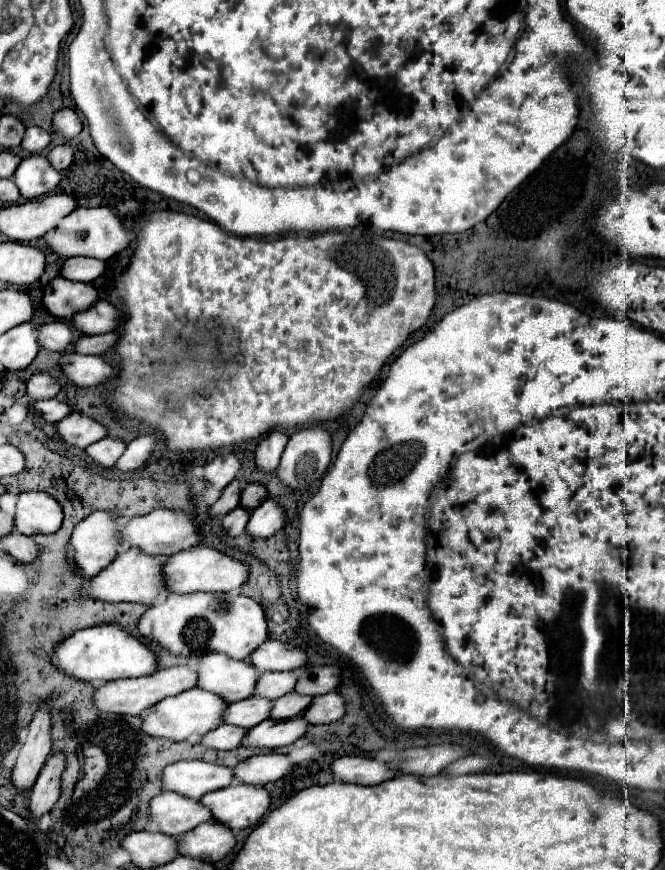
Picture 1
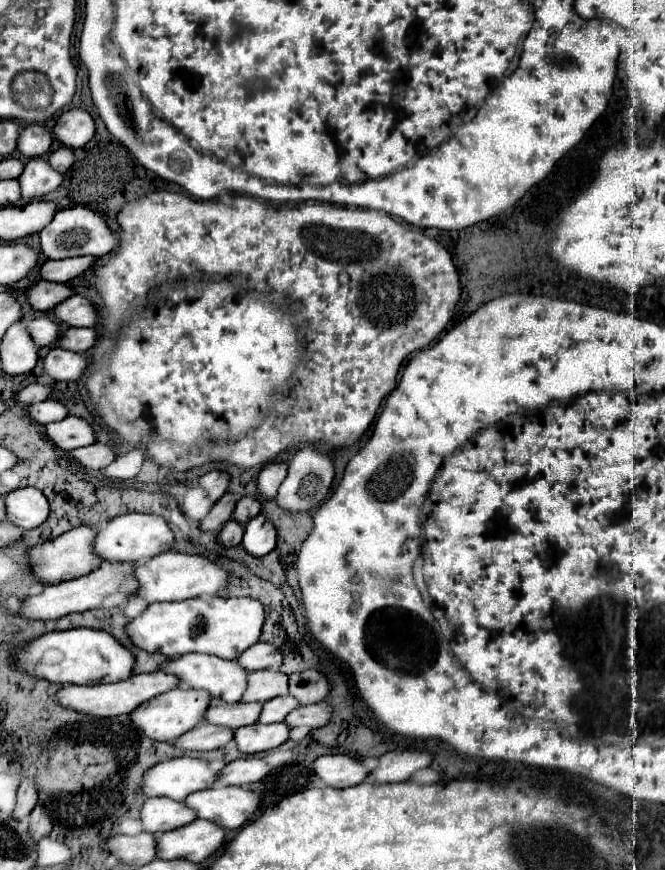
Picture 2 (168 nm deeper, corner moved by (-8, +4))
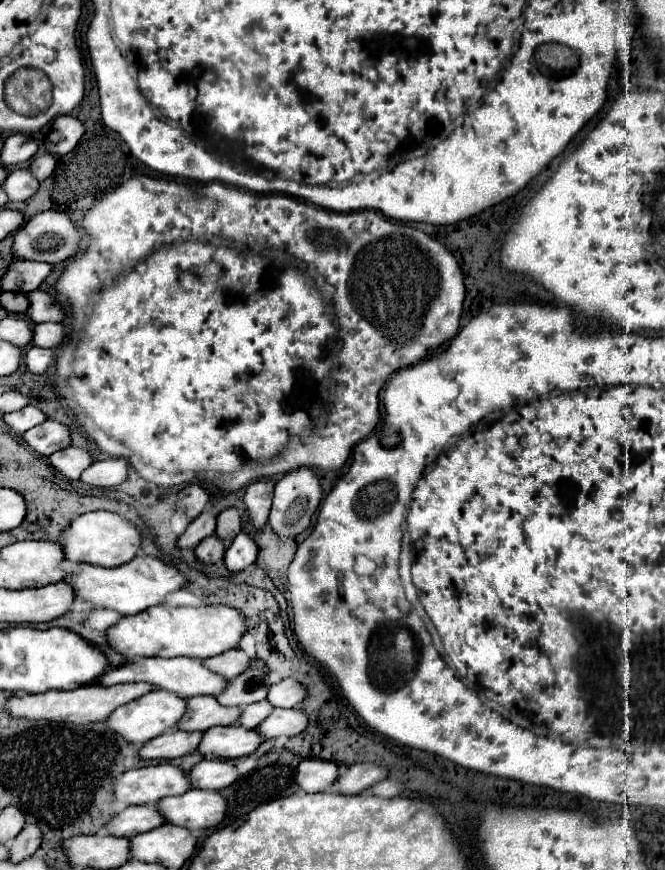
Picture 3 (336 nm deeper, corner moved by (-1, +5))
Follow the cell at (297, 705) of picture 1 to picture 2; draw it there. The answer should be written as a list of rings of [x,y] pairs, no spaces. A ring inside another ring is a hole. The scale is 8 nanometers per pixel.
[[[279,696],[275,700],[269,700],[263,704],[263,712],[259,716],[259,722],[263,724],[273,724],[273,722],[283,722],[291,710],[295,710],[299,702],[293,696]]]

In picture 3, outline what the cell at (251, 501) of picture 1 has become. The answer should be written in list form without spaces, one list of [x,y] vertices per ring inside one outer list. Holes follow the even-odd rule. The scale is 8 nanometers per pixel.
[[[226,509],[218,515],[218,525],[216,525],[216,535],[224,541],[230,543],[236,535],[240,533],[240,513],[238,509]]]

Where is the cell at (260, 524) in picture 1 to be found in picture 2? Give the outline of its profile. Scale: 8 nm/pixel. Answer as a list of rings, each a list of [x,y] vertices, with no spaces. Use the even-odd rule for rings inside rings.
[[[259,514],[245,524],[245,536],[243,536],[241,544],[249,554],[265,556],[277,544],[275,528],[271,528],[271,524],[267,524],[267,518],[263,514]]]

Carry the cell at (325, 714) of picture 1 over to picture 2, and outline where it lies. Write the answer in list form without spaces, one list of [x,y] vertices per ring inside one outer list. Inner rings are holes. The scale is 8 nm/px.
[[[319,702],[319,704],[309,704],[309,706],[299,706],[291,714],[287,714],[285,722],[295,728],[295,726],[309,726],[311,730],[329,724],[333,716],[333,708],[329,702]]]

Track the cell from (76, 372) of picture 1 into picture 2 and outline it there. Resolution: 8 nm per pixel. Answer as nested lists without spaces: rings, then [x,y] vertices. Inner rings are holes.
[[[59,346],[51,348],[47,358],[43,360],[47,374],[53,380],[65,380],[65,382],[75,382],[81,380],[81,376],[85,374],[89,360],[85,354],[77,354],[77,352],[69,352],[63,350]]]

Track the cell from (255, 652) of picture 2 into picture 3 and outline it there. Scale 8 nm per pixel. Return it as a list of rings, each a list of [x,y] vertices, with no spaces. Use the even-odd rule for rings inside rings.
[[[230,649],[230,651],[224,651],[216,657],[210,657],[210,659],[204,659],[202,661],[210,671],[218,673],[220,677],[224,677],[226,681],[234,679],[236,675],[244,673],[248,667],[250,667],[250,657],[244,653],[244,651],[238,651],[238,649]]]

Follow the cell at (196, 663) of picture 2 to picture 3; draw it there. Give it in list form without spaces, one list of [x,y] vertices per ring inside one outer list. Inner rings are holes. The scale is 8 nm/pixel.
[[[174,657],[174,659],[136,659],[132,663],[106,669],[106,673],[96,681],[96,685],[118,685],[118,683],[130,683],[130,681],[146,681],[156,689],[166,689],[172,691],[174,695],[180,695],[182,699],[190,699],[196,695],[218,695],[226,689],[228,681],[222,679],[220,675],[214,675],[210,669],[202,665],[200,659],[190,659],[190,657]]]

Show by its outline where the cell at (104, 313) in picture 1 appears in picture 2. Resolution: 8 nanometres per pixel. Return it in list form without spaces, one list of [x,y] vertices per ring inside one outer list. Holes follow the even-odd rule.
[[[71,296],[69,300],[61,302],[53,308],[53,314],[67,326],[75,328],[93,328],[97,324],[97,310],[85,296]]]

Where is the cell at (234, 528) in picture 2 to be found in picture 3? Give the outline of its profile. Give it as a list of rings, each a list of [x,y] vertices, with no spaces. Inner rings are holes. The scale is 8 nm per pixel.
[[[212,535],[212,537],[204,539],[204,541],[194,549],[194,555],[196,555],[196,559],[202,561],[202,563],[218,563],[218,561],[222,561],[224,551],[226,551],[224,541],[218,539],[216,535]]]

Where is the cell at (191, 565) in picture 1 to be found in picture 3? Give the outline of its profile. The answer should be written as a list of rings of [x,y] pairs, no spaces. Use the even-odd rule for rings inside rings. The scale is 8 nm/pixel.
[[[136,555],[136,559],[110,569],[84,563],[76,573],[66,577],[64,583],[72,587],[76,599],[90,603],[94,609],[102,607],[102,609],[114,609],[120,615],[134,615],[148,607],[158,605],[170,591],[184,587],[186,577],[178,569],[162,563],[156,557]]]

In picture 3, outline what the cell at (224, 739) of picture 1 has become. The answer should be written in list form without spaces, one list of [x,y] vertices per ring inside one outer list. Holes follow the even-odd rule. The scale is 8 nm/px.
[[[166,731],[164,735],[158,735],[156,739],[150,739],[140,747],[140,759],[152,761],[152,759],[176,759],[186,753],[196,751],[198,743],[202,739],[202,733],[186,733],[186,731]]]

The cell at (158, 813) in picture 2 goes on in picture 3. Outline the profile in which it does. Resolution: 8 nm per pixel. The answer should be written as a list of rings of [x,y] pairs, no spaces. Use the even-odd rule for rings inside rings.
[[[132,805],[106,823],[106,831],[114,837],[134,837],[166,823],[154,805]]]

